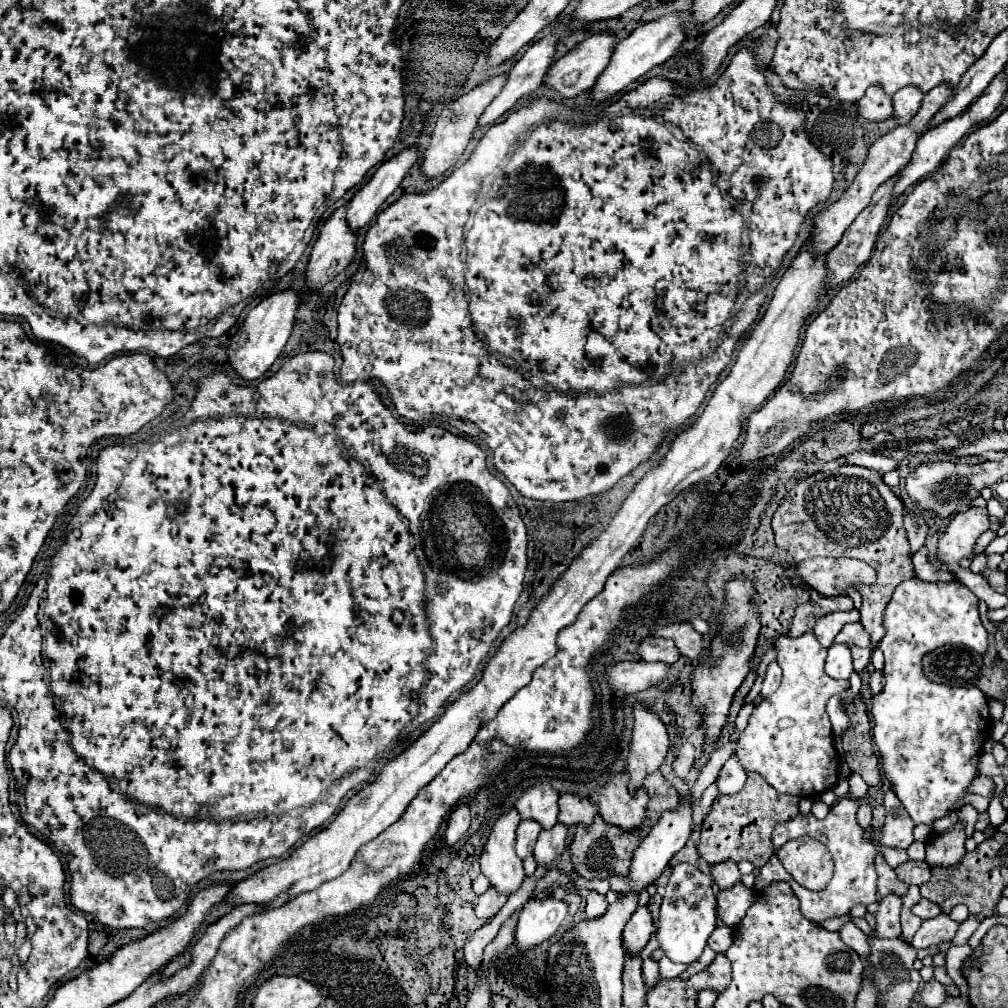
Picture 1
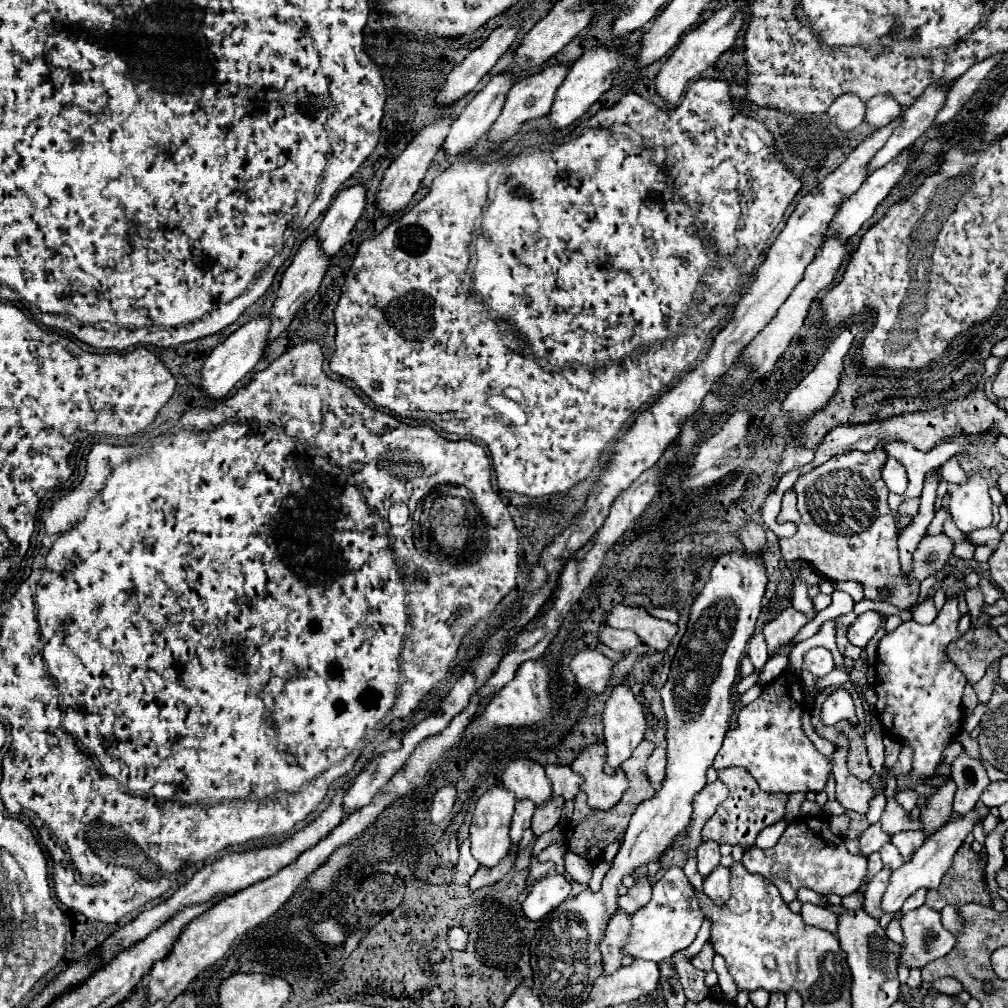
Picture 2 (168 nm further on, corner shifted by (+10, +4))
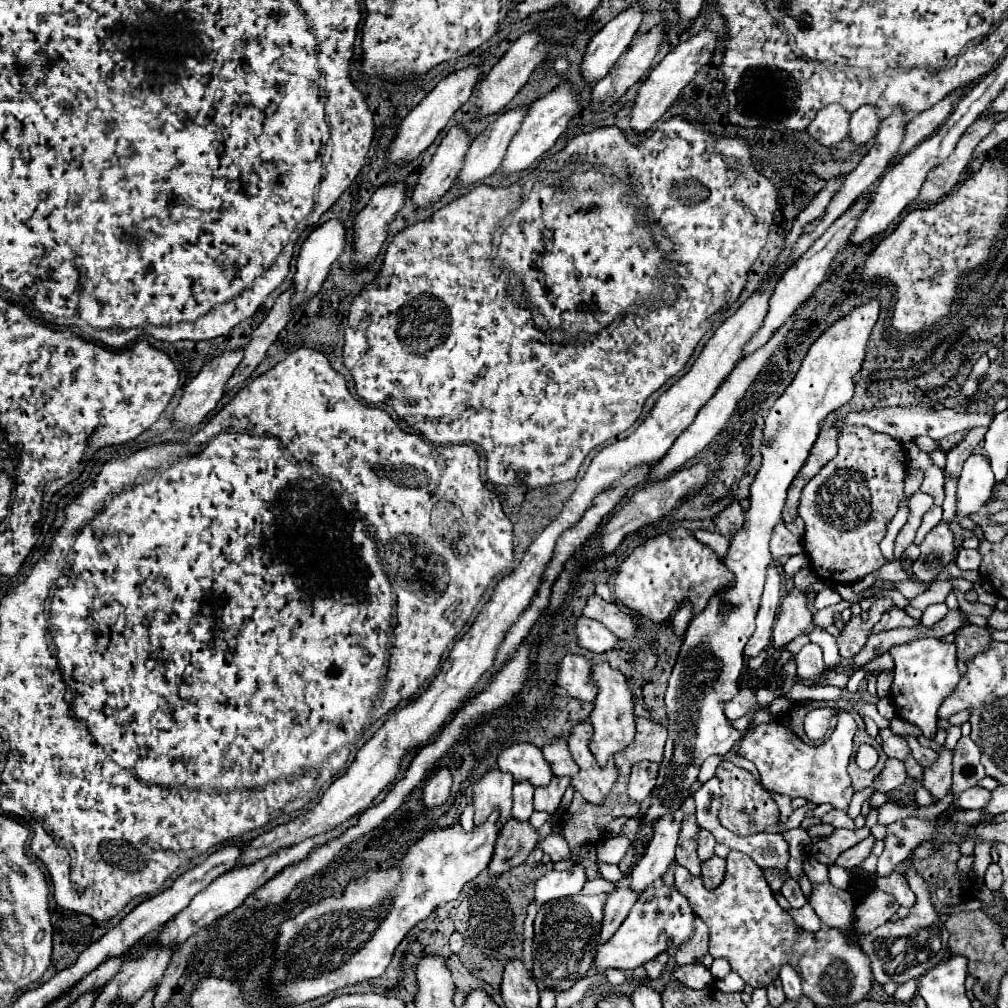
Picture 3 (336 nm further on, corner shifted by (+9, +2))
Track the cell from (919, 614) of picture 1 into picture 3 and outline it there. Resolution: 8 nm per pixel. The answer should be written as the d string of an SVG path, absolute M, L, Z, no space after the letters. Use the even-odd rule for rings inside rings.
M917 638L899 646L891 646L889 654L895 662L889 700L893 702L897 716L909 724L915 724L925 738L933 740L939 720L937 710L943 704L943 698L951 696L961 678L955 644L947 644L941 638Z

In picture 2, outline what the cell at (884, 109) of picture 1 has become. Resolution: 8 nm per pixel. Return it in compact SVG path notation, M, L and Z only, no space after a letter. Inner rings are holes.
M842 94L834 100L834 104L826 110L828 118L842 130L854 130L862 124L862 112L866 112L866 104L858 100L854 94Z

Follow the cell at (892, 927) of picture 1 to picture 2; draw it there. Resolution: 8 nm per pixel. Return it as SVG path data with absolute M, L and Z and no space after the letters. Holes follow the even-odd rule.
M882 868L882 870L868 882L864 910L866 910L870 916L874 916L874 918L882 918L882 912L878 912L878 900L882 898L882 894L884 894L884 890L886 890L886 886L888 886L890 874L892 874L890 868Z

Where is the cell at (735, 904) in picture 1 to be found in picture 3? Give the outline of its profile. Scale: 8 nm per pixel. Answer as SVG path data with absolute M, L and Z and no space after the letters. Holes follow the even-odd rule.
M713 856L707 862L703 862L701 864L701 878L703 878L703 884L707 886L707 890L711 890L711 888L715 890L725 878L725 860L719 856Z

